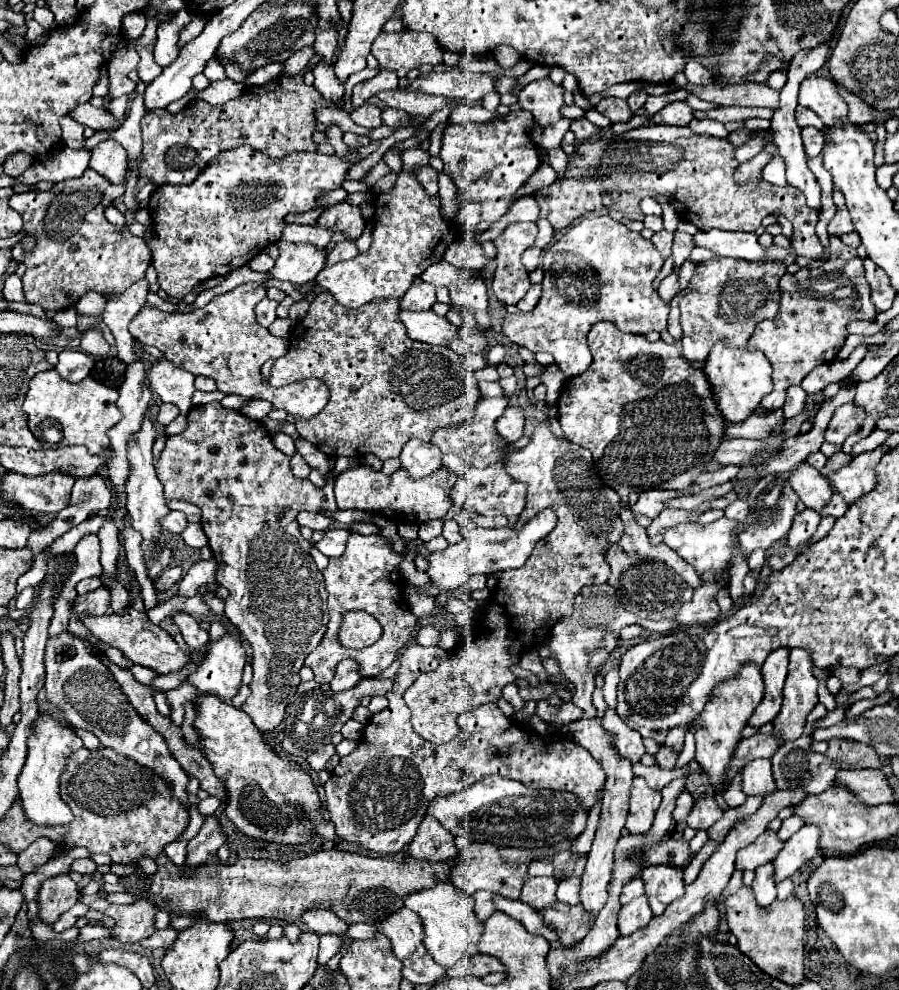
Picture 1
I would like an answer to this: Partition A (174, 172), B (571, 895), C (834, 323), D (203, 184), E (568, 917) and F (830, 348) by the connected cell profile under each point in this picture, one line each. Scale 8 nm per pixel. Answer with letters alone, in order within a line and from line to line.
A
B
C F
D
E

